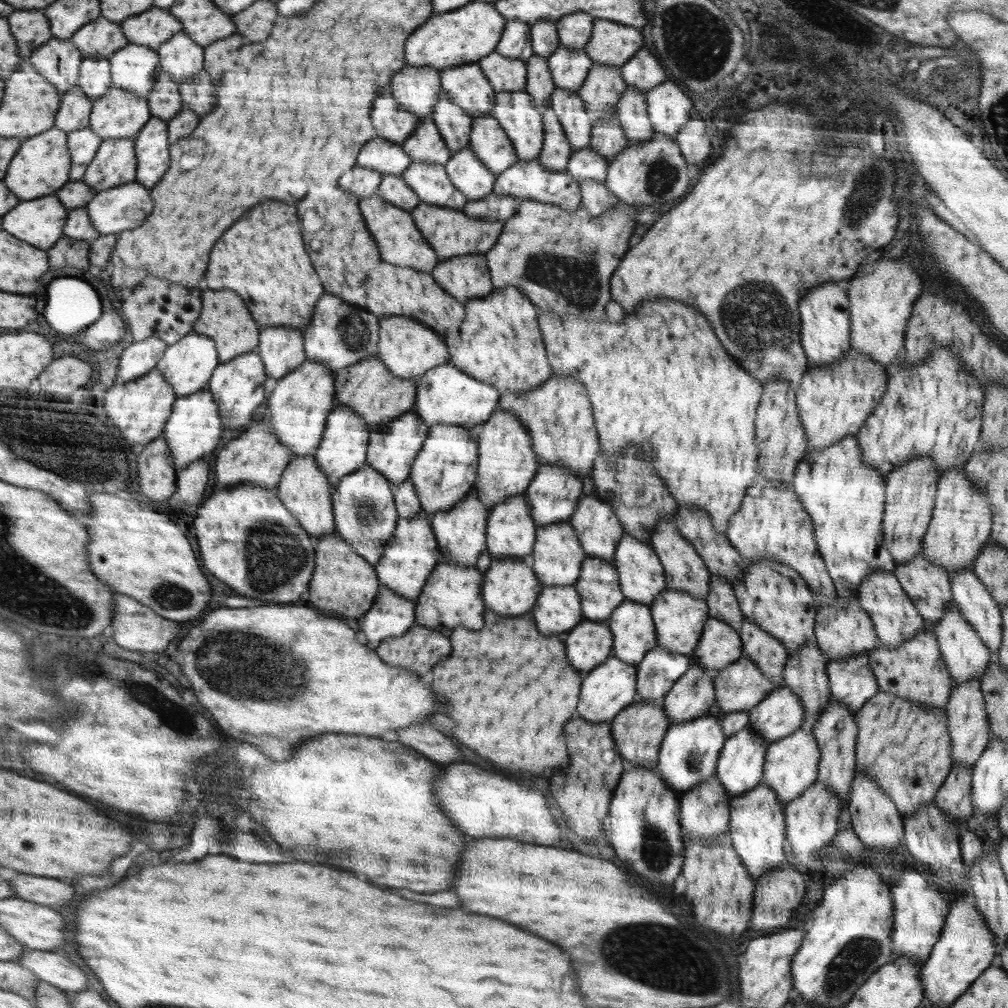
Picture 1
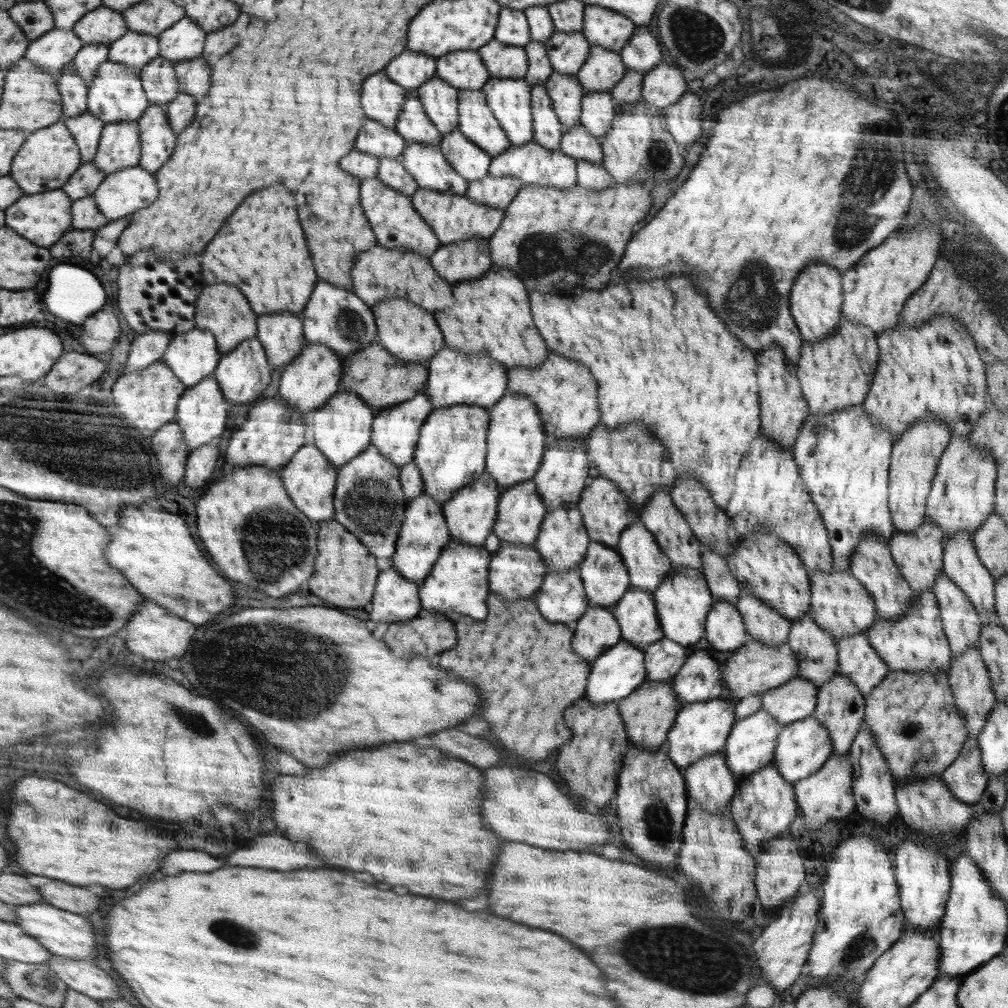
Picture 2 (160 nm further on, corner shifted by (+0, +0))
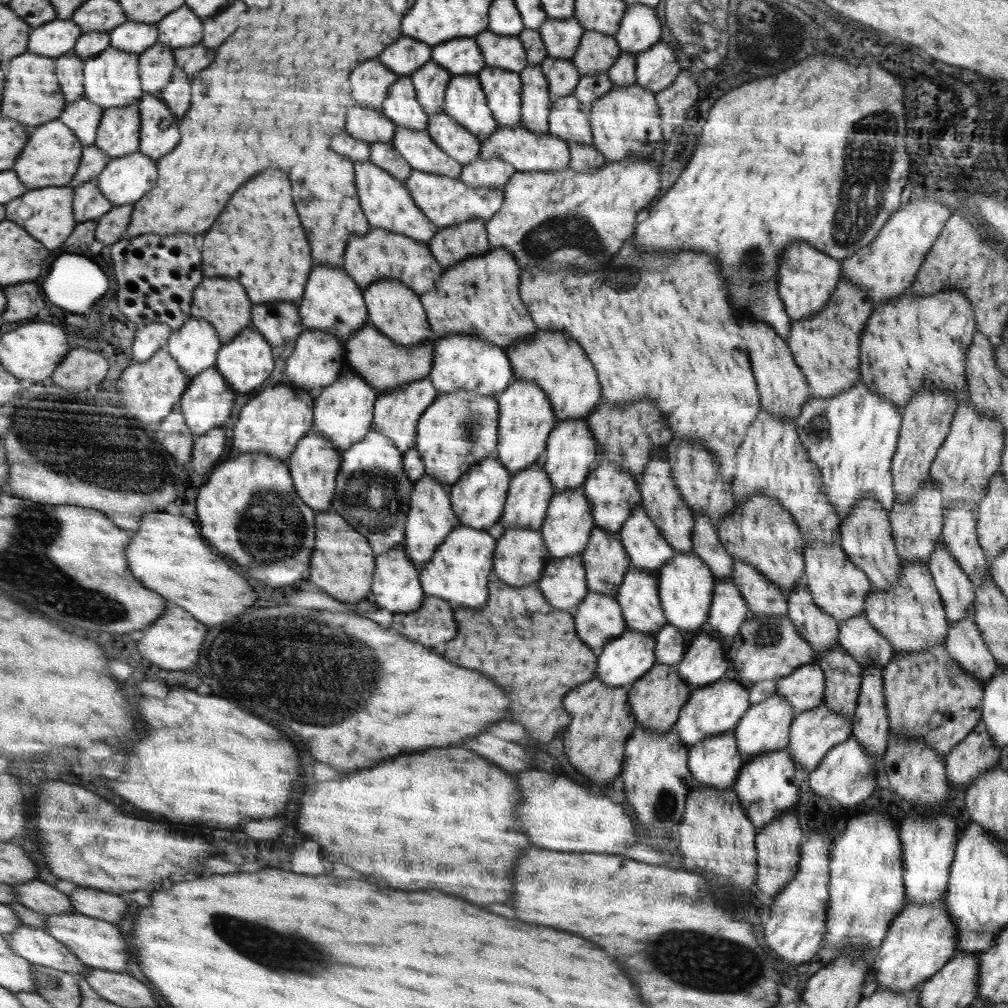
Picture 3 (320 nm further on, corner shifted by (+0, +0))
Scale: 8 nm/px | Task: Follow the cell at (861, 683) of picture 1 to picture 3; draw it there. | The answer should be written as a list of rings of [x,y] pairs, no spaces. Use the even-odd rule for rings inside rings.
[[[865,615],[839,623],[837,642],[859,662],[861,672],[868,667],[884,668],[895,653],[889,640],[868,623]]]

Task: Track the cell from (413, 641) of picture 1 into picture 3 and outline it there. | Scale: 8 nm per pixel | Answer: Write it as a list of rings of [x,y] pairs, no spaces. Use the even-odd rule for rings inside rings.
[[[426,595],[423,606],[418,611],[393,613],[393,622],[389,626],[410,640],[435,647],[456,636],[458,622],[454,617],[454,609],[447,600]]]

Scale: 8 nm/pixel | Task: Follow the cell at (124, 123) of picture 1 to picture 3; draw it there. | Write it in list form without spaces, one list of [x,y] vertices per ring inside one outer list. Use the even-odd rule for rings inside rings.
[[[108,47],[83,62],[84,97],[103,109],[128,107],[143,99],[144,92],[139,76],[139,56],[136,53]]]

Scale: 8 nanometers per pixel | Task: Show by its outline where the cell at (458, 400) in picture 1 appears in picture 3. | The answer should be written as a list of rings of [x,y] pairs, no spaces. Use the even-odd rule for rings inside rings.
[[[444,336],[434,342],[435,358],[428,378],[440,393],[472,391],[482,396],[498,395],[515,379],[507,352],[475,336]]]

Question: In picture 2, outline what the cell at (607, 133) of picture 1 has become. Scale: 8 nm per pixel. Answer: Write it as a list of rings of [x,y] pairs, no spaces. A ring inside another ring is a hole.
[[[609,92],[585,93],[581,104],[580,125],[602,142],[608,130],[612,130],[616,114],[618,112]]]

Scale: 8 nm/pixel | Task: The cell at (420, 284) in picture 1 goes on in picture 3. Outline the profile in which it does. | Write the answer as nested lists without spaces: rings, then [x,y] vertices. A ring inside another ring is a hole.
[[[370,228],[366,235],[352,236],[352,248],[348,250],[348,268],[344,270],[355,280],[361,290],[382,279],[396,279],[413,289],[417,294],[424,295],[434,290],[444,268],[432,256],[430,245],[414,240],[412,237]]]

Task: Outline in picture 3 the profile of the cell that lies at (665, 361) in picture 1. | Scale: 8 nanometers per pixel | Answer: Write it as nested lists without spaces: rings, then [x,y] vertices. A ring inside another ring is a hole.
[[[633,236],[626,242],[628,244],[624,244],[624,252],[620,252],[620,256],[616,256],[616,260],[612,260],[612,264],[608,264],[608,268],[604,268],[604,272],[576,272],[576,270],[574,272],[572,270],[542,272],[542,270],[523,269],[519,284],[522,301],[530,310],[539,331],[567,332],[572,340],[578,341],[586,350],[587,356],[595,365],[596,372],[600,372],[599,383],[604,384],[604,403],[619,407],[642,399],[658,402],[661,415],[668,418],[668,426],[670,426],[674,437],[683,441],[702,443],[713,455],[717,456],[717,467],[721,477],[725,481],[731,482],[735,475],[737,450],[747,435],[748,427],[756,420],[756,415],[761,409],[761,402],[749,352],[746,350],[744,340],[740,338],[740,328],[732,316],[734,308],[726,300],[726,284],[724,284],[724,278],[720,276],[720,268],[712,256],[702,254],[702,252],[678,252],[672,258],[670,258],[670,254],[668,256],[654,254],[654,262],[652,262],[652,258],[648,258],[650,254],[640,252],[636,246],[632,246]]]

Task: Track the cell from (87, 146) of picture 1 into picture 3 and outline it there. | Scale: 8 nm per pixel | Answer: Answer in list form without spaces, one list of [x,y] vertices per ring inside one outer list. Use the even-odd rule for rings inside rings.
[[[84,98],[67,102],[59,119],[78,134],[84,147],[94,145],[103,108]]]

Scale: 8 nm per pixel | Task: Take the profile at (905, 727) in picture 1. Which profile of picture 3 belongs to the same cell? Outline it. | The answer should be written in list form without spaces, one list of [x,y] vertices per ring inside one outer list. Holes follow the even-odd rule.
[[[945,645],[912,652],[895,652],[883,668],[882,689],[889,718],[889,734],[909,741],[918,739],[933,748],[937,755],[945,757],[948,752],[968,736],[981,720],[983,688],[948,654]]]

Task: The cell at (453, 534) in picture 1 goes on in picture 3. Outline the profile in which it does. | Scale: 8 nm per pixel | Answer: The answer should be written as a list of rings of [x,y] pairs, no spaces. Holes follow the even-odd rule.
[[[495,456],[484,459],[478,466],[470,468],[466,475],[449,487],[451,505],[459,519],[459,524],[488,530],[488,526],[498,522],[500,514],[503,514],[504,502],[507,502],[508,482],[511,482],[510,473]]]

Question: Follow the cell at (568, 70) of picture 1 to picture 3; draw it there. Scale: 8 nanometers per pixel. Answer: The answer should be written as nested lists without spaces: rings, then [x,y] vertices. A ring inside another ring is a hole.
[[[548,17],[538,31],[550,57],[554,60],[572,61],[586,29],[574,17]]]

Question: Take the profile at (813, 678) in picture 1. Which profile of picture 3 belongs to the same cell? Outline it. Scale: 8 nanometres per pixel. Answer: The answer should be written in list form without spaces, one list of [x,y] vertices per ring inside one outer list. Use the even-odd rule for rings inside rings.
[[[805,581],[795,584],[791,595],[787,596],[787,606],[787,616],[794,623],[801,637],[810,643],[814,656],[813,663],[817,664],[815,659],[823,655],[829,648],[835,646],[839,632],[839,623],[837,620],[834,620],[833,616],[830,616],[826,611],[822,610],[822,608],[816,607],[811,592],[806,587]]]

